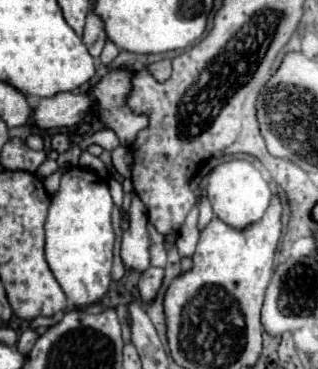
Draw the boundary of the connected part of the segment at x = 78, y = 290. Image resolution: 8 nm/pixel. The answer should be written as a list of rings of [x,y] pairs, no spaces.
[[[71,167],[63,175],[61,189],[51,199],[49,217],[45,221],[45,257],[61,289],[75,307],[97,303],[109,289],[115,243],[111,211],[113,199],[107,181],[81,167]]]

